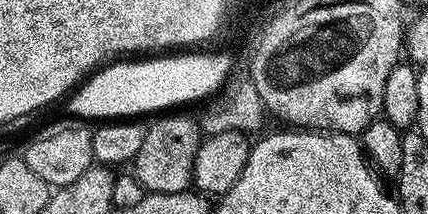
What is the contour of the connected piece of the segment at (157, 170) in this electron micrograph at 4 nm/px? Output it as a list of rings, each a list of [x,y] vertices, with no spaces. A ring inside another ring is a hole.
[[[175,114],[158,115],[158,120],[148,125],[147,138],[143,138],[139,154],[131,161],[132,175],[146,192],[183,192],[193,184],[193,167],[203,139],[201,126],[194,117],[171,115]]]

